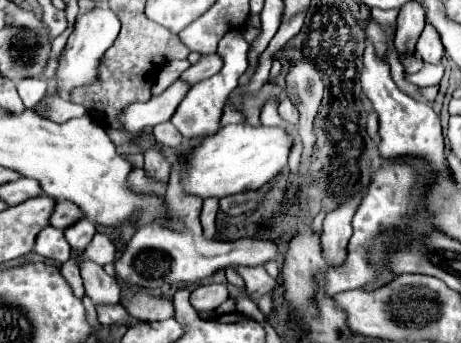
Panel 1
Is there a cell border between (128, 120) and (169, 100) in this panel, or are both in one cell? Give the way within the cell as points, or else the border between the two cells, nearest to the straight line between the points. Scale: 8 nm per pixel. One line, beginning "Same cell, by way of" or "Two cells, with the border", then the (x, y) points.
Same cell, by way of (148, 110)

